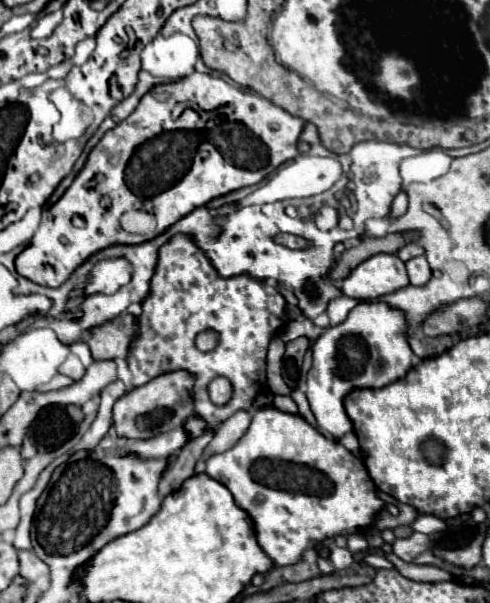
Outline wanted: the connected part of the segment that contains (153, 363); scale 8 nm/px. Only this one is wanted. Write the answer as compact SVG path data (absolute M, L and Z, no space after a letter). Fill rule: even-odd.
M176 234L166 246L160 250L156 274L150 282L150 294L142 302L142 314L138 316L138 340L130 348L128 356L128 368L134 376L132 384L142 386L150 378L160 376L164 372L172 370L188 370L196 376L194 384L194 410L200 414L208 426L218 426L222 420L230 418L238 410L250 410L252 400L260 392L262 382L266 382L266 350L270 340L281 332L284 327L286 316L286 300L278 292L278 288L268 286L266 282L258 282L250 276L234 276L234 278L220 278L208 258L202 254L202 250L184 234ZM212 330L218 334L218 344L210 352L200 352L194 344L196 336L200 332ZM216 376L226 376L232 386L234 394L226 406L216 406L208 396L208 382Z

